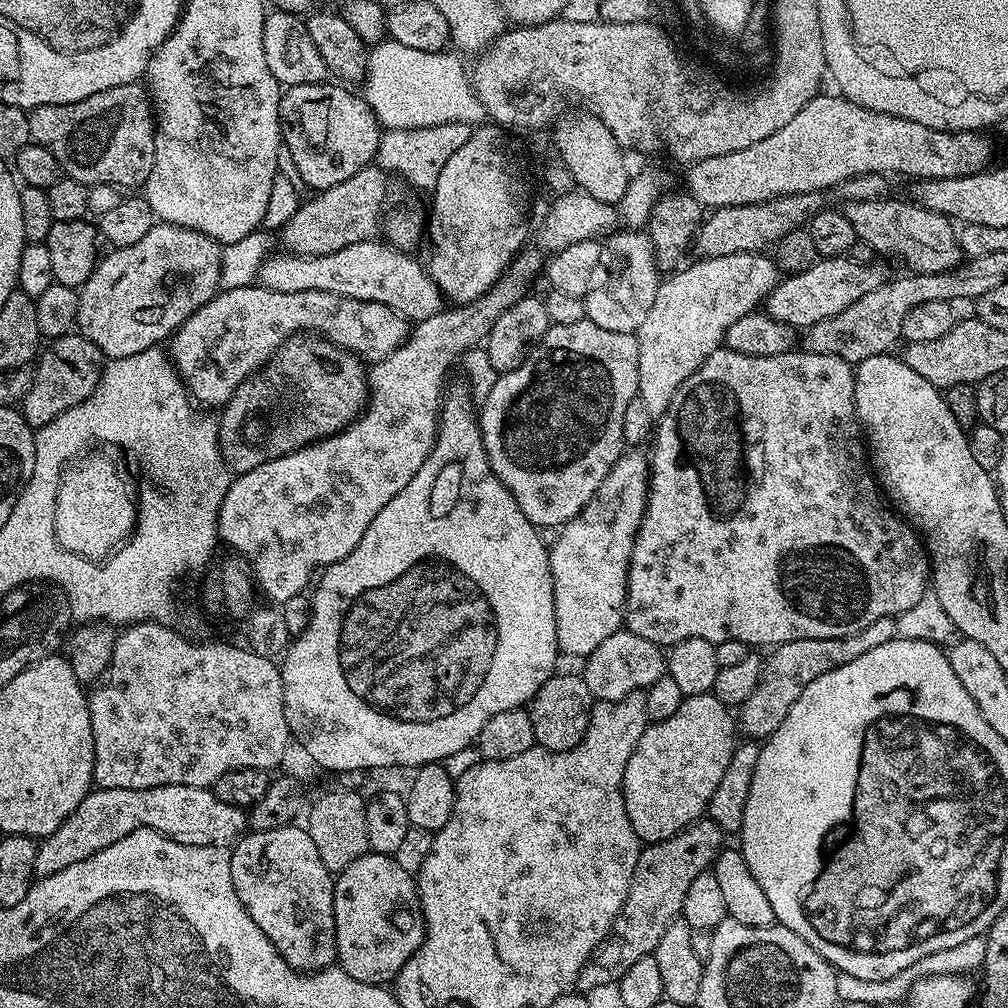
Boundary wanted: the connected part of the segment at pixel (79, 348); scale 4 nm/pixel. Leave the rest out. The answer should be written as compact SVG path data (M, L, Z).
M67 334L53 339L47 346L49 348L45 347L35 361L32 384L22 401L24 420L34 430L54 422L58 414L66 414L66 410L86 402L86 398L90 398L94 388L100 384L102 375L102 357L98 346L86 337Z

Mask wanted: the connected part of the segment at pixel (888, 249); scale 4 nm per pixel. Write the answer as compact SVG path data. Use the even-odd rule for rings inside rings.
M881 198L878 200L850 200L842 211L854 226L859 243L870 245L881 257L893 256L905 264L909 273L938 274L951 272L962 263L958 232L953 221L942 213L923 208L922 205L904 200Z

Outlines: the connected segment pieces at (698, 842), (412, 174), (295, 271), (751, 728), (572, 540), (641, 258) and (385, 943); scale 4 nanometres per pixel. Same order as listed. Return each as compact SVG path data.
M701 818L662 842L641 847L628 900L616 915L608 939L576 979L575 987L581 993L587 994L602 983L612 982L626 974L638 958L655 953L658 942L662 942L662 934L666 934L669 926L683 913L690 882L715 865L717 854L725 847L724 840L726 834L712 819Z
M450 123L424 128L385 129L381 133L375 163L384 171L404 176L414 187L430 192L438 182L438 175L446 161L470 138L473 129L464 123Z
M379 239L366 242L354 242L354 246L346 246L342 250L334 250L325 256L284 256L269 255L260 263L258 280L261 285L279 292L297 292L298 290L322 290L330 294L342 294L346 298L358 298L366 302L382 302L382 306L390 306L397 314L409 322L419 322L442 311L442 300L438 295L436 283L428 279L425 265L415 260L415 255L401 252L387 242Z
M893 617L878 618L878 622L870 622L862 630L854 634L846 634L842 638L802 638L794 642L786 642L775 649L769 660L763 661L760 669L760 681L755 690L738 708L738 728L748 738L767 738L790 714L790 706L798 702L798 694L814 682L814 678L822 678L830 670L838 666L846 666L846 662L854 662L854 658L862 658L874 646L883 646L885 642L897 639L896 622Z
M628 450L620 457L610 470L610 474L597 490L595 498L576 515L570 523L563 525L555 533L556 541L551 541L548 561L554 582L554 610L556 613L556 629L558 630L558 646L566 657L580 656L586 658L610 634L621 631L622 624L619 619L612 620L612 608L600 600L584 600L581 604L572 604L564 612L564 600L572 596L572 592L608 592L612 600L622 602L628 589L628 566L630 554L634 546L634 538L638 534L638 526L644 517L646 502L648 501L648 477L650 464L640 450Z
M640 230L623 231L612 240L612 248L623 267L607 284L602 284L600 280L595 281L584 297L583 306L585 317L602 330L635 333L657 297L660 270L647 233Z
M369 851L335 877L332 893L339 967L350 974L350 978L358 978L358 982L387 985L387 980L394 979L407 964L409 967L424 940L424 915L420 909L420 894L416 891L413 873L408 873L396 858Z

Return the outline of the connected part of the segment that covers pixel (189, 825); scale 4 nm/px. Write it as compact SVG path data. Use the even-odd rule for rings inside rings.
M167 784L166 786L122 790L94 788L78 804L54 834L45 837L36 849L33 873L40 878L52 876L74 862L96 854L106 846L140 828L153 829L179 844L228 848L235 845L249 827L245 809L222 802L212 788Z

